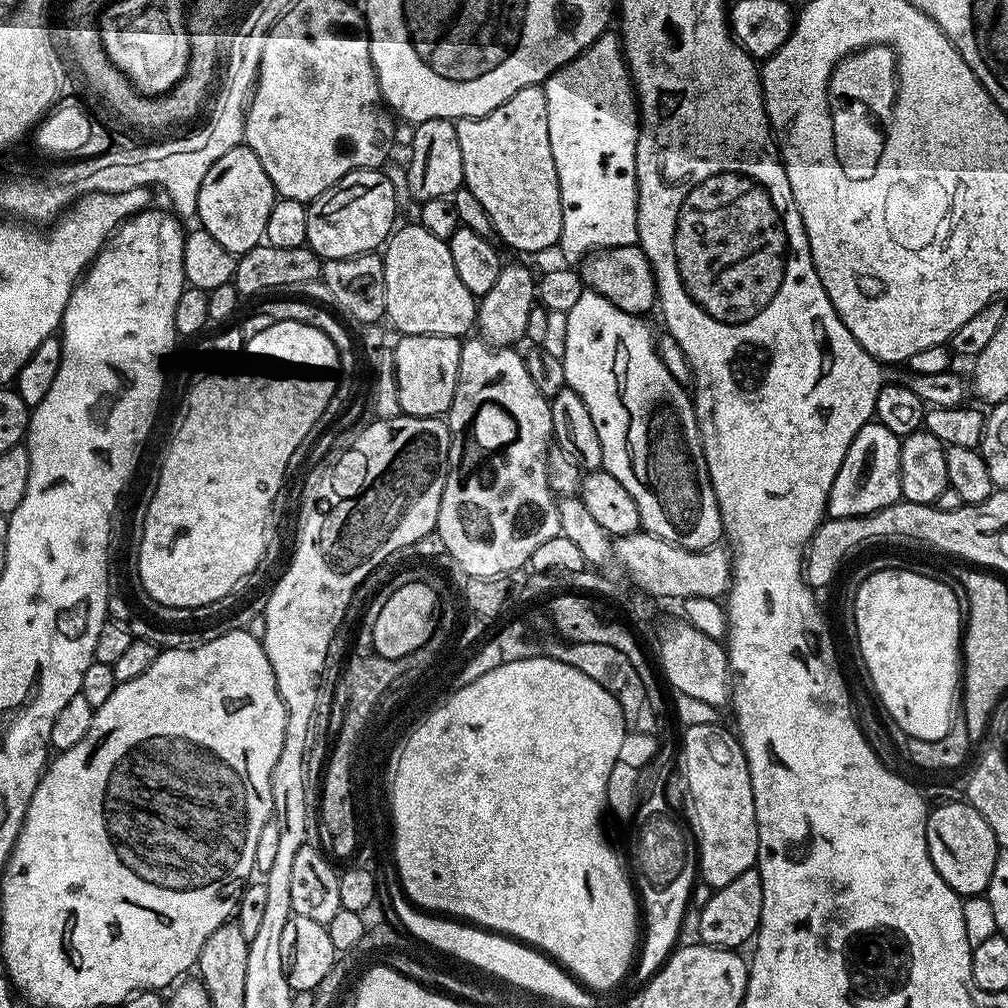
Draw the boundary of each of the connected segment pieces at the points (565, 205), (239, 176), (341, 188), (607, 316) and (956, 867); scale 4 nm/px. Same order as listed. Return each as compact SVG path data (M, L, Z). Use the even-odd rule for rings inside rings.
M612 30L603 32L589 48L549 76L542 87L548 103L546 118L550 126L550 154L554 154L562 202L562 234L558 252L568 259L565 261L576 262L601 248L636 244L636 147L640 133L640 105L636 103L636 86L628 72L628 63L624 61L624 48L620 45L619 35Z
M247 146L236 147L218 158L202 179L196 210L199 227L214 234L214 239L233 254L249 252L264 240L266 222L277 199L266 170L262 170L262 162L258 162L258 154Z
M360 168L357 172L346 174L346 178L339 180L334 187L308 205L307 247L321 261L377 251L394 231L397 223L396 207L398 201L387 171Z
M585 290L582 298L578 298L574 310L567 312L563 320L564 352L562 351L562 359L564 361L564 383L578 393L582 398L582 402L586 402L586 410L590 410L590 418L594 418L594 430L598 430L598 442L602 442L603 471L609 472L614 478L618 478L618 482L622 482L622 486L626 486L630 498L634 498L634 502L638 506L641 521L648 523L649 520L652 524L660 524L661 529L659 528L659 531L665 537L672 538L675 537L675 532L686 531L689 520L692 523L693 542L691 541L691 543L693 545L715 545L719 541L716 539L721 539L724 536L724 519L720 517L720 503L716 501L716 492L712 489L712 480L708 477L708 463L704 457L704 442L700 438L700 427L696 421L696 405L689 389L676 381L674 374L670 374L670 370L666 370L662 358L656 353L658 340L655 335L652 337L652 332L648 329L646 322L647 319L626 314L622 310L618 310L618 306L614 306L614 302L598 295L597 292Z
M967 802L937 803L928 814L926 842L930 850L930 862L934 862L934 870L942 874L944 881L958 895L962 898L985 895L987 883L993 873L998 845L994 831L974 806Z

